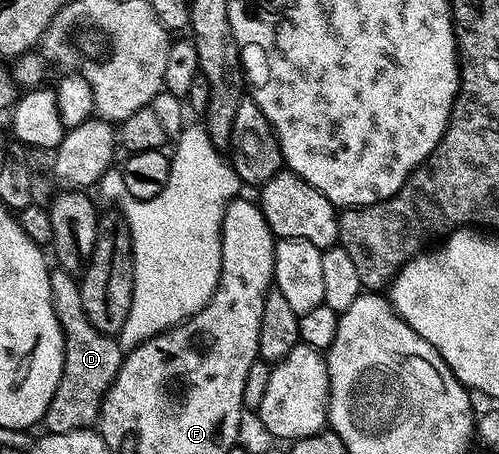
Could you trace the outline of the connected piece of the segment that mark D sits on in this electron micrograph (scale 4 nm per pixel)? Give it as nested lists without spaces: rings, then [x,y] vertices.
[[[59,268],[53,269],[50,285],[54,295],[54,309],[58,311],[58,318],[62,322],[66,353],[62,377],[44,417],[44,428],[46,432],[94,428],[99,423],[106,393],[114,385],[114,379],[122,365],[124,349],[113,335],[100,333],[89,324],[83,311],[79,283],[71,273]]]

